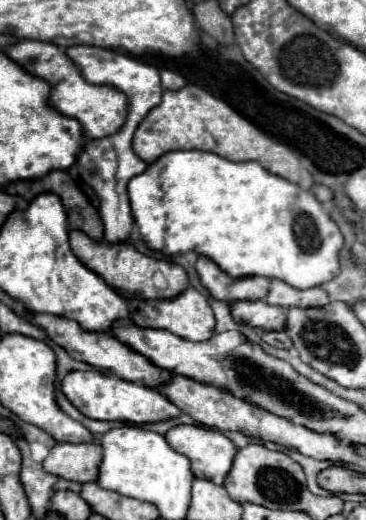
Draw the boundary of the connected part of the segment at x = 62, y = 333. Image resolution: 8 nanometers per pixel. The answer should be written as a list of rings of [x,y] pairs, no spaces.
[[[34,314],[30,316],[34,322],[38,322],[48,336],[60,344],[74,360],[82,360],[88,362],[90,366],[98,368],[98,370],[108,370],[110,374],[116,374],[122,380],[130,380],[130,382],[142,382],[150,388],[160,388],[164,384],[170,382],[170,372],[164,368],[158,368],[156,364],[152,364],[146,356],[134,352],[130,346],[126,346],[124,342],[120,342],[118,338],[114,338],[112,334],[96,334],[96,332],[84,332],[74,320],[68,318],[58,318],[58,316],[50,316],[50,314]]]

